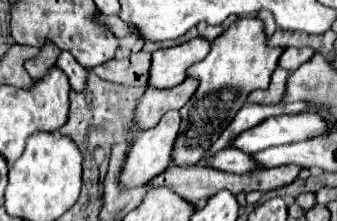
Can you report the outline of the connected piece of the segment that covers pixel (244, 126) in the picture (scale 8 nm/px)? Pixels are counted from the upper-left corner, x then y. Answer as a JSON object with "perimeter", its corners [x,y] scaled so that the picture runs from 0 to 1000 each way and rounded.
{"perimeter":[[[872,462],[872,471],[813,471],[813,480],[777,480],[777,471],[724,471],[712,489],[712,507],[700,516],[700,534],[688,543],[688,561],[659,597],[659,624],[650,624],[611,683],[602,724],[623,710],[665,670],[677,670],[677,643],[688,643],[688,624],[700,624],[700,606],[718,606],[724,588],[742,588],[748,570],[760,570],[766,552],[789,543],[795,525],[825,525],[825,516],[872,516],[890,498],[908,498],[914,462]]]}

